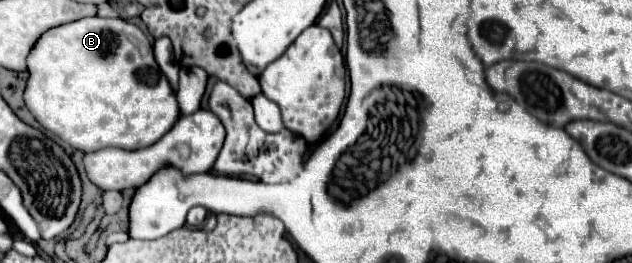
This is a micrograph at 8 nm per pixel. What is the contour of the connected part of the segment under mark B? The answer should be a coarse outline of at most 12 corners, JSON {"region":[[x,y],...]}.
{"region":[[124,19],[46,31],[26,107],[84,153],[150,147],[180,117]]}

